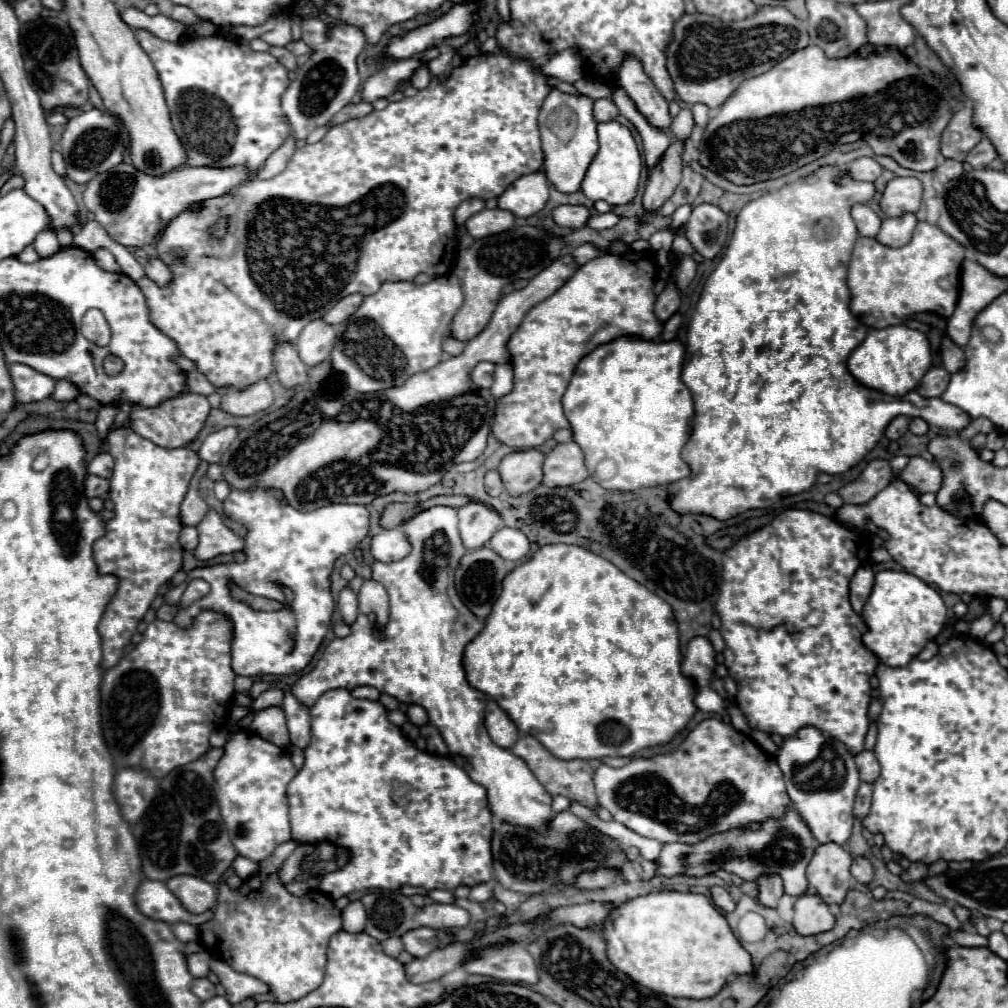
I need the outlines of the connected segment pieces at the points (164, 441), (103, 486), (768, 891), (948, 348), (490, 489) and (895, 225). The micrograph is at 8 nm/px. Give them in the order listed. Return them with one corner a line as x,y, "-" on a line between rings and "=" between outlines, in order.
181,393
177,397
165,399
155,407
143,407
143,405
133,405
133,413
131,413
131,427
135,433
143,435
145,439
151,439
155,445
159,447
167,447
167,449
179,449
179,447
187,447
189,443
193,443
199,435
199,431
203,429
207,417
209,417
211,405
207,401
205,395
197,395
197,393
=
89,475
87,477
87,483
85,483
85,495
91,499
91,497
101,497
105,493
109,493
111,485
109,485
109,479
103,479
103,477
97,477
97,475
=
765,873
765,875
759,875
755,883
757,883
757,891
759,891
759,895
757,895
759,903
765,907
777,907
777,901
783,895
781,877
777,873
=
945,335
943,343
941,343
941,357
943,357
943,365
947,367
947,371
955,373
963,367
965,355
961,347
955,347
955,343
951,343
951,339
=
489,471
489,473
485,475
485,491
487,491
487,495
491,495
491,497
499,497
499,495
503,493
503,483
501,483
497,471
=
905,213
903,217
887,217
883,219
875,239
887,247
903,247
909,243
915,225
917,225
917,219
913,213

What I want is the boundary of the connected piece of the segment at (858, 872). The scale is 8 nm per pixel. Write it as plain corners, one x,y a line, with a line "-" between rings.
857,857
857,859
853,859
853,869
851,869
851,875
853,875
859,883
869,885
869,883
873,881
873,867
871,867
871,863
869,863
867,859

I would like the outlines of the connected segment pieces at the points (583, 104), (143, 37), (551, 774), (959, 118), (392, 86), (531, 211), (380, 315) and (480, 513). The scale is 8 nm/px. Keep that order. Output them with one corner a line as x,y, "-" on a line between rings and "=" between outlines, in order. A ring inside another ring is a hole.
551,89
541,107
539,131
545,153
543,171
547,179
563,193
577,191
597,151
597,121
593,119
593,99
585,95
571,95
561,93
559,89
=
135,29
135,37
159,73
167,107
171,111
171,121
187,151
187,165
229,167
239,163
251,167
251,171
257,171
289,137
289,127
281,111
281,95
287,89
289,71
271,53
257,53
247,43
223,35
189,37
185,41
171,43
145,29
=
521,735
519,741
511,747
511,751
515,755
519,755
529,769
533,771
533,775
537,777
537,781
551,793
551,795
563,795
567,799
575,799
587,807
595,807
597,799
595,799
595,789
593,789
593,769
587,761
583,759
575,759
575,761
561,761
557,757
553,757
535,737
531,735
=
959,109
941,137
941,155
955,161
965,161
967,153
979,145
985,133
973,127
973,109
=
411,57
411,59
401,59
395,61
387,67
383,67
381,71
377,71
375,75
371,75
367,79
367,83
363,85
363,101
375,101
381,97
389,97
395,91
401,91
403,85
411,79
411,75
425,65
423,59
419,57
=
543,171
523,175
497,199
497,207
513,213
515,217
531,217
539,213
549,197
549,187
=
455,275
435,277
423,285
413,281
385,281
377,293
363,299
347,323
335,325
337,341
331,351
333,369
343,373
347,385
357,393
399,387
411,375
429,371
441,361
441,343
461,305
463,291
=
471,501
459,507
459,533
467,549
485,547
499,527
503,527
501,515
485,503

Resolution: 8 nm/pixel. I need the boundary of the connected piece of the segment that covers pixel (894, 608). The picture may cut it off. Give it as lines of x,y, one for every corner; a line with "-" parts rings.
879,571
875,575
875,585
863,607
861,619
867,625
863,635
865,647
883,665
903,667
941,633
947,621
947,609
941,595
919,577
905,571

